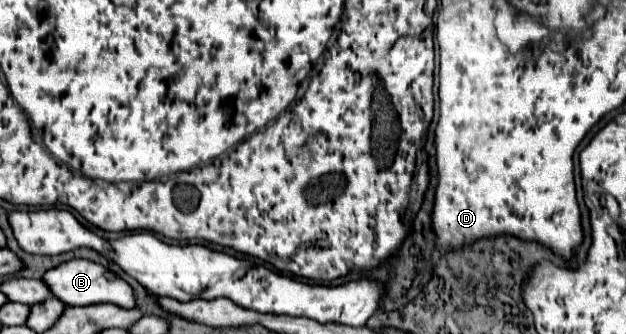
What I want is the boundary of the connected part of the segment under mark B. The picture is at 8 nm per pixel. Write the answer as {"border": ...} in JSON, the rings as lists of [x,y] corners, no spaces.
{"border":[[[70,260],[64,262],[44,274],[44,284],[52,290],[52,296],[64,302],[66,306],[90,306],[90,304],[100,304],[100,302],[110,302],[122,308],[134,308],[134,296],[132,288],[112,274],[108,268],[94,264],[90,260]]]}

